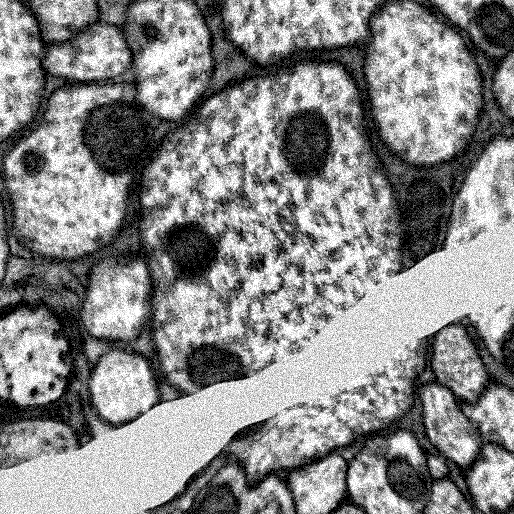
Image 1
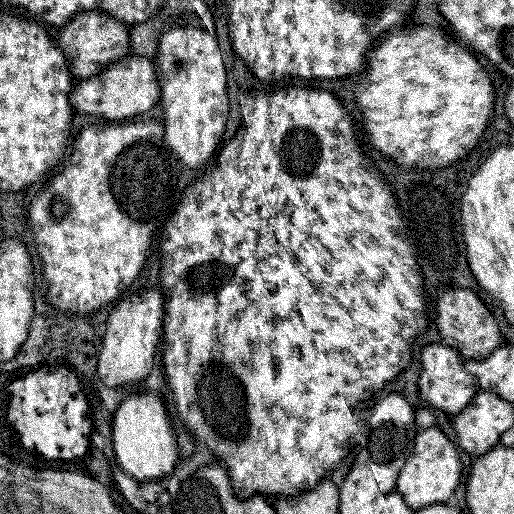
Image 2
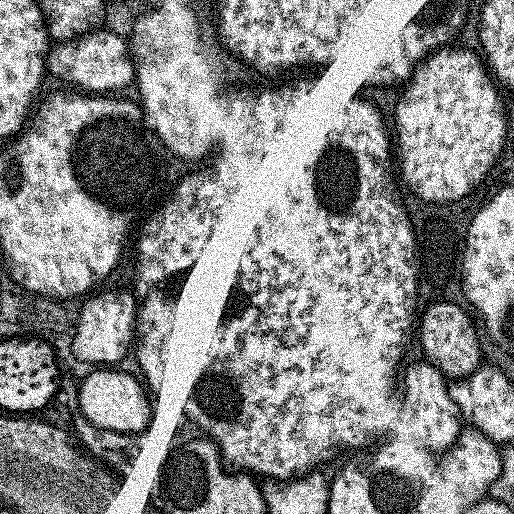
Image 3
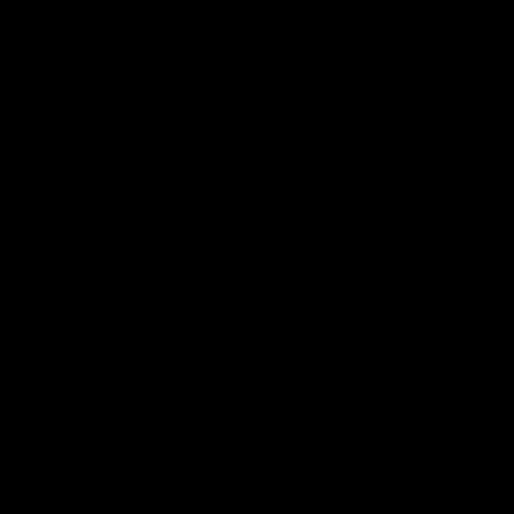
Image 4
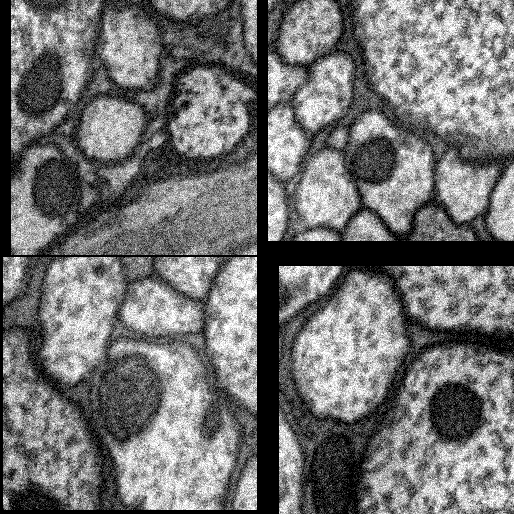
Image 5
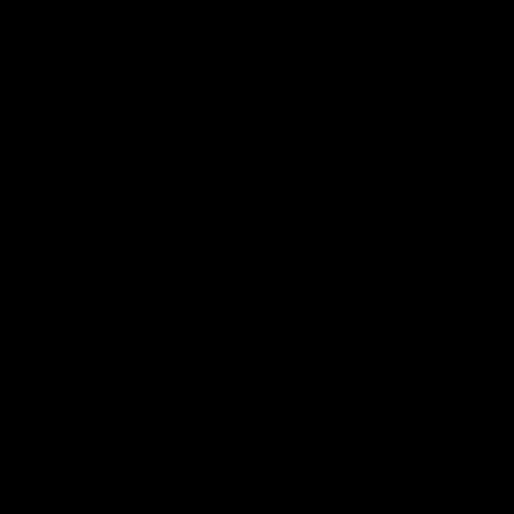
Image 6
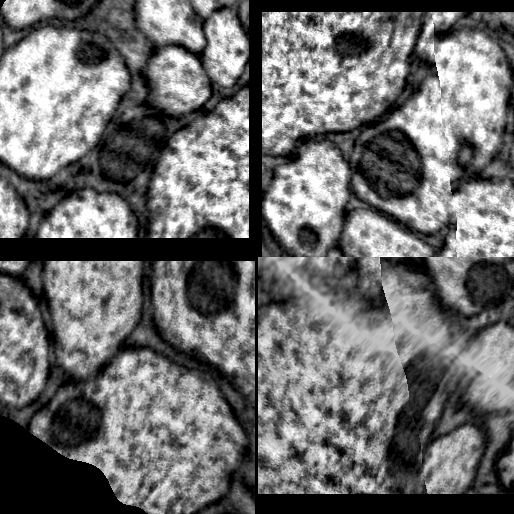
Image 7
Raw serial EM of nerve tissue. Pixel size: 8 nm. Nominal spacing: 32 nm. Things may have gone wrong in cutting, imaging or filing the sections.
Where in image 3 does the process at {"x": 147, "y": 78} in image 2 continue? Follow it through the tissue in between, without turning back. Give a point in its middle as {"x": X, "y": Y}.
{"x": 101, "y": 59}

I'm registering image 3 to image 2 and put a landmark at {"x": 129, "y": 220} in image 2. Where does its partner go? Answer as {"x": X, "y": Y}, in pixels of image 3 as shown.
{"x": 97, "y": 206}

